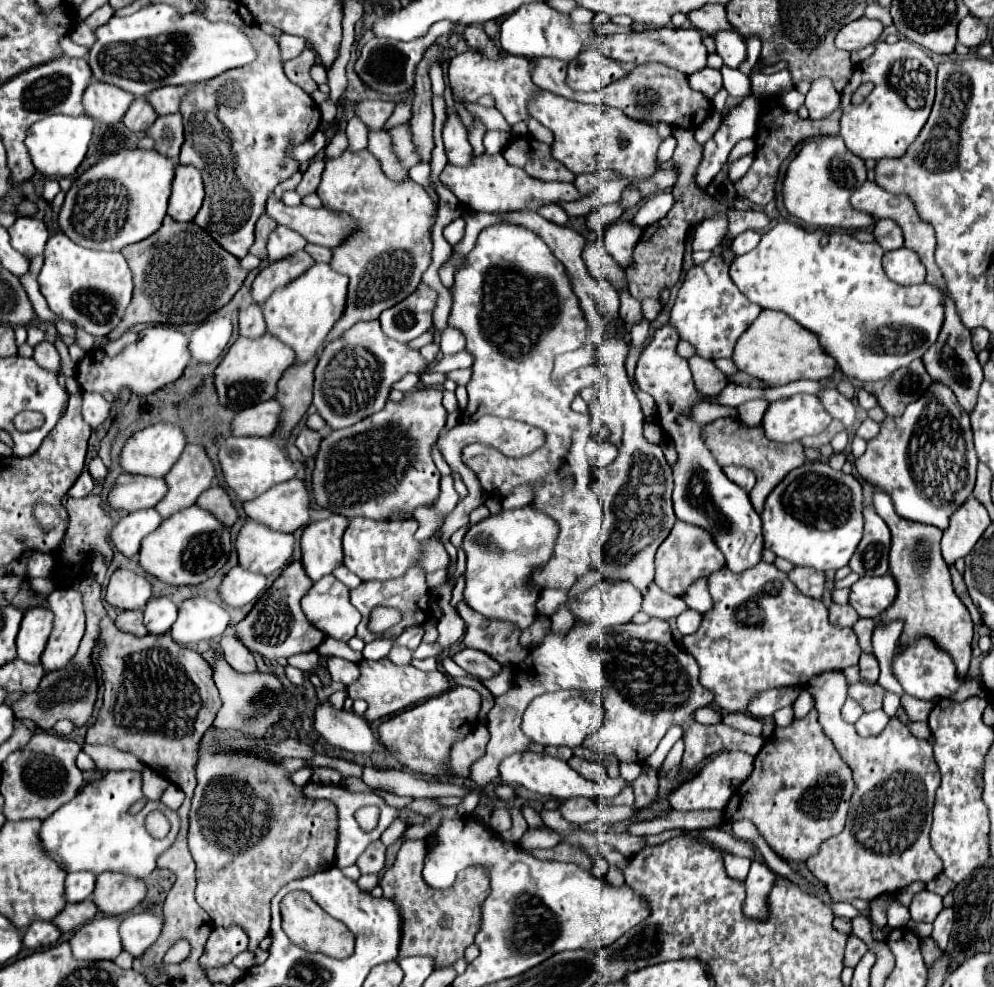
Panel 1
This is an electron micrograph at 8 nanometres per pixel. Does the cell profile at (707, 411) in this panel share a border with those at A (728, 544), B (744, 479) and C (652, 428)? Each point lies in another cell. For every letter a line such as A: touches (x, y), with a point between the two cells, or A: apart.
A: touches (696, 406)
B: apart
C: apart

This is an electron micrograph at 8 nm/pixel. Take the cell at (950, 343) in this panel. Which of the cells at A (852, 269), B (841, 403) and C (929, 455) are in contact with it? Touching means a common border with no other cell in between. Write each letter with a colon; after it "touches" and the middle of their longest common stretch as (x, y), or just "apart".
A: touches (940, 329)
B: apart
C: touches (954, 394)

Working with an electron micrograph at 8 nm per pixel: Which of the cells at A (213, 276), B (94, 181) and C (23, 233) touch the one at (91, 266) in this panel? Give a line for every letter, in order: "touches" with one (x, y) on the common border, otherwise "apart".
A: touches (132, 292)
B: touches (87, 247)
C: touches (45, 244)

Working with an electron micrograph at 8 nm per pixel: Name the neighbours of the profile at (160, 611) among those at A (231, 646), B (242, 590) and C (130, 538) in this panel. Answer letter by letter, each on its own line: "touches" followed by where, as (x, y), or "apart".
A: apart
B: apart
C: apart

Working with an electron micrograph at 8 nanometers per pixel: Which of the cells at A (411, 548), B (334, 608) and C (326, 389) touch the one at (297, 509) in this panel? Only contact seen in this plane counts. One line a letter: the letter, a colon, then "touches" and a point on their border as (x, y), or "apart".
A: apart
B: apart
C: apart

